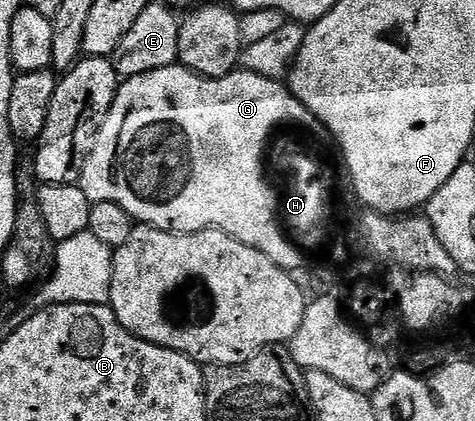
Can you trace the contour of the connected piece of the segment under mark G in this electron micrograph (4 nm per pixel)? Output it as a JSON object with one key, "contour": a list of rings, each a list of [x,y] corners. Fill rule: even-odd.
{"contour":[[[178,63],[171,67],[163,67],[159,71],[147,71],[147,75],[135,75],[122,80],[117,87],[117,94],[113,100],[111,111],[99,131],[99,139],[95,139],[95,151],[91,151],[91,159],[87,159],[87,167],[83,167],[83,175],[79,182],[81,190],[87,195],[89,202],[102,201],[103,203],[119,203],[127,215],[133,217],[134,222],[142,225],[153,225],[168,233],[198,233],[204,229],[221,229],[229,233],[239,243],[257,249],[267,259],[275,262],[280,269],[297,271],[298,258],[296,253],[281,240],[273,223],[273,189],[281,189],[281,185],[289,185],[289,169],[301,161],[297,153],[321,153],[321,128],[325,124],[294,95],[288,84],[272,77],[255,75],[244,71],[234,71],[225,77],[200,77]],[[271,133],[277,133],[273,141],[277,146],[269,145]]]}

